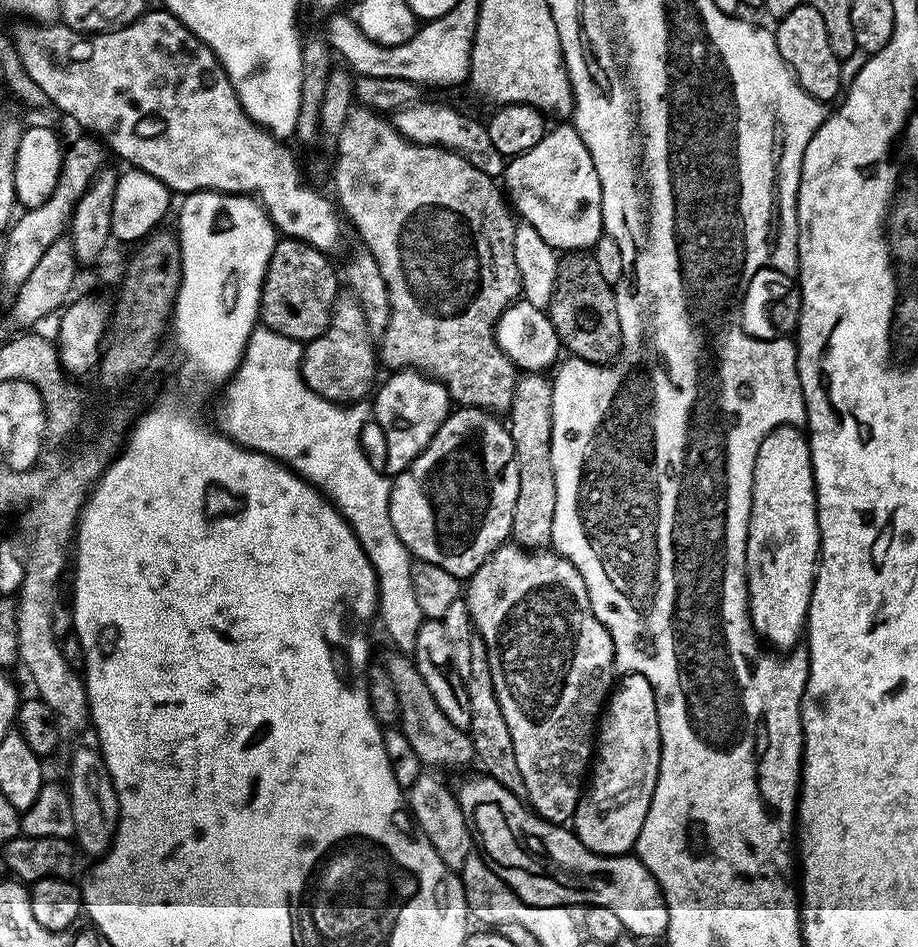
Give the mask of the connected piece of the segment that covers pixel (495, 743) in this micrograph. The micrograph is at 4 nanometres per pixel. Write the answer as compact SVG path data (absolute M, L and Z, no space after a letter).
M478 634L470 638L470 670L466 673L466 683L472 715L470 735L476 747L475 759L478 764L480 760L481 766L488 771L485 773L503 788L517 794L523 793L522 774L518 774L518 762L514 758L514 742L510 742L510 726L506 726L506 718L502 718L502 706L494 690L486 642Z

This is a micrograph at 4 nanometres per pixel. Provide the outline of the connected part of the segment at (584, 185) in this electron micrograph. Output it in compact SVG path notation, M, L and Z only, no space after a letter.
M567 127L545 131L542 142L534 150L511 157L502 184L506 192L508 187L511 207L518 216L520 211L519 219L534 226L550 247L571 254L595 248L604 232L604 219L600 201L602 186L598 170L594 170L594 158L575 127Z

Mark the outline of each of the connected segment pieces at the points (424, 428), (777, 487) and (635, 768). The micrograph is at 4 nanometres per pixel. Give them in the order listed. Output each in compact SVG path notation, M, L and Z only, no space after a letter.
M401 369L389 376L391 377L374 394L374 424L376 420L381 434L384 435L383 471L395 474L403 472L412 463L412 459L431 442L432 436L451 411L452 399L448 389L440 381L417 369Z
M796 426L776 428L756 451L746 546L748 616L756 635L773 649L792 650L799 645L796 644L799 640L801 643L819 555L816 483L812 477L812 451L808 449L807 435Z
M644 672L621 677L601 715L590 783L574 817L578 839L604 856L622 856L635 849L660 773L660 719L652 683Z

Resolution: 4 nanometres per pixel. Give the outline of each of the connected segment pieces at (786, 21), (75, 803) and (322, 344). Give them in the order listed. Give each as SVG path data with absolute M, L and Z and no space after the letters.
M802 2L775 27L774 35L778 42L778 50L796 75L796 81L814 99L821 102L829 102L828 100L832 99L835 101L842 92L842 84L840 88L842 62L836 57L834 50L830 50L830 38L826 35L826 22L822 22L822 14L818 14L818 10L814 10L810 2Z
M95 747L80 748L72 756L72 765L68 768L68 781L66 781L68 796L72 799L72 813L76 834L75 843L81 853L89 852L92 858L103 857L104 853L112 846L112 839L116 836L116 824L120 821L120 803L116 797L116 787L108 773L108 767L103 756Z
M352 294L337 295L328 329L316 339L307 341L303 349L300 373L304 375L306 386L334 404L347 406L363 401L363 396L368 391L373 391L372 379L376 376L376 368L378 369L378 356L374 351L373 341L367 334L359 302Z

